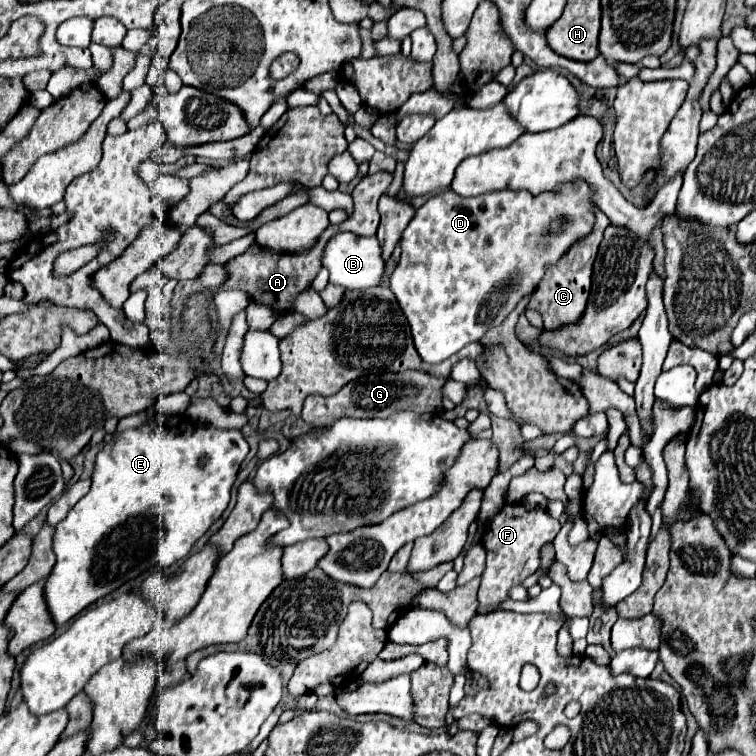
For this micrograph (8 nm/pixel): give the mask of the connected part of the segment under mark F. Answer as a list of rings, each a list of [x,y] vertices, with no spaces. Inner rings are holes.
[[[506,504],[484,528],[482,546],[488,554],[486,570],[478,590],[480,606],[500,604],[508,598],[508,590],[522,584],[524,578],[532,576],[540,566],[540,550],[554,540],[560,530],[560,522],[554,520],[544,508],[528,508],[524,504]]]

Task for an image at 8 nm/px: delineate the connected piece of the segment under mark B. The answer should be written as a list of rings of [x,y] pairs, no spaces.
[[[350,232],[336,234],[326,244],[322,266],[328,268],[330,282],[340,284],[346,290],[354,290],[354,288],[362,290],[362,288],[378,286],[384,276],[384,260],[382,260],[382,248],[380,248],[378,240],[376,238],[362,238],[362,236],[356,236]]]

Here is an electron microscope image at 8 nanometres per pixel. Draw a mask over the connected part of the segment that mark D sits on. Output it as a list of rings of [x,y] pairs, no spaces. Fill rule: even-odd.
[[[580,182],[578,186],[572,186],[572,184],[564,184],[562,192],[558,194],[552,194],[552,192],[546,192],[546,194],[540,194],[540,196],[532,196],[530,192],[526,190],[508,190],[508,192],[488,192],[488,194],[480,194],[480,196],[474,196],[474,198],[462,198],[458,196],[454,190],[444,190],[436,196],[430,196],[426,200],[426,204],[422,208],[416,210],[416,216],[412,218],[412,222],[408,224],[408,228],[404,230],[402,234],[402,240],[400,240],[400,246],[402,246],[402,256],[400,256],[400,262],[394,270],[394,274],[390,276],[390,290],[396,294],[396,300],[410,324],[410,330],[412,330],[412,338],[414,338],[414,346],[420,354],[420,358],[428,364],[438,364],[450,356],[454,356],[458,350],[462,350],[466,344],[470,342],[478,342],[482,340],[482,336],[486,334],[486,330],[494,328],[494,326],[500,326],[504,322],[504,318],[514,310],[514,306],[518,304],[520,298],[524,296],[530,296],[534,292],[534,288],[538,286],[540,278],[544,276],[544,268],[546,264],[554,264],[558,262],[558,258],[580,238],[588,236],[588,232],[592,230],[594,226],[594,204],[590,200],[590,190],[584,182]]]

